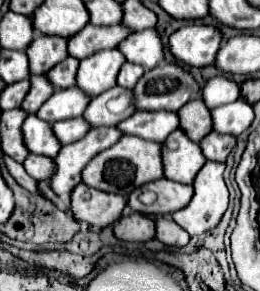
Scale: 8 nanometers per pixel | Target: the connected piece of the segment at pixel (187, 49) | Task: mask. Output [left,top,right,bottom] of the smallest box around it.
[169,24,223,66]

